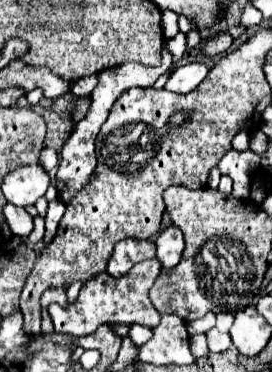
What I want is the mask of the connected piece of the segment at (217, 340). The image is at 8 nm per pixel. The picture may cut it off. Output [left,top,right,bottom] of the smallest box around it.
[207,327,233,353]

